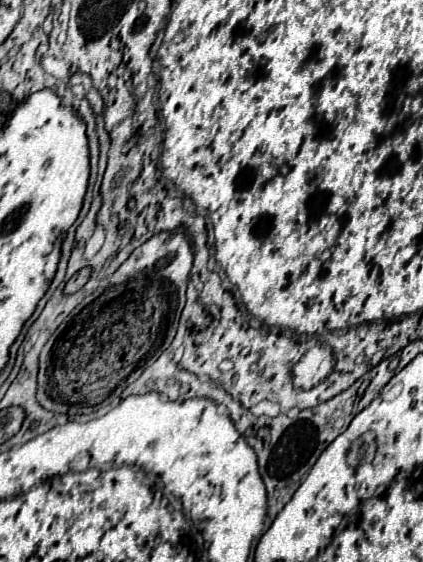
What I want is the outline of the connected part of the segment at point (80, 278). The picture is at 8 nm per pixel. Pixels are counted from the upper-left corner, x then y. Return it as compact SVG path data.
M85 266L85 268L81 268L69 282L67 282L67 286L65 286L65 292L69 294L69 292L77 292L77 290L81 290L85 284L87 284L87 280L91 278L91 266Z

